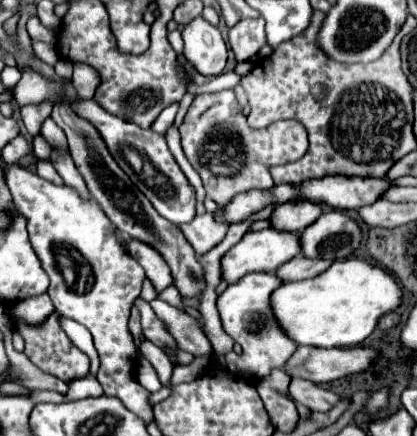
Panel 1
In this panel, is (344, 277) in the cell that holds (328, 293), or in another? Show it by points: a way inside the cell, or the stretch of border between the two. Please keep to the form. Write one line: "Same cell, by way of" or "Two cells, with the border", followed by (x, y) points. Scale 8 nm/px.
Same cell, by way of (338, 287)

